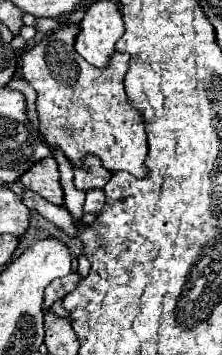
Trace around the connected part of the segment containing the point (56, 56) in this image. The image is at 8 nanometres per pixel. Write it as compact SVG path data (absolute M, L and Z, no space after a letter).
M63 24L21 56L23 78L37 92L39 132L51 146L61 148L75 166L81 166L85 154L95 154L105 168L125 170L135 178L143 178L147 174L145 122L141 112L129 104L123 92L129 56L115 52L105 68L91 66L75 50L77 32L77 24Z

